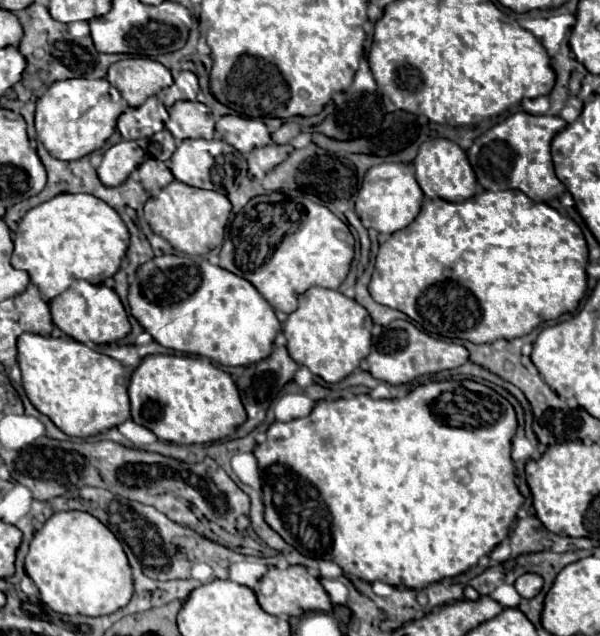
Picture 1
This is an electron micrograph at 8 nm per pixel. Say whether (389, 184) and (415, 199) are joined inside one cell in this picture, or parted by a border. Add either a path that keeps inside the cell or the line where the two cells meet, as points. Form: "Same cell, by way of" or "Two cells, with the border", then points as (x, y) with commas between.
Same cell, by way of (414, 188)

